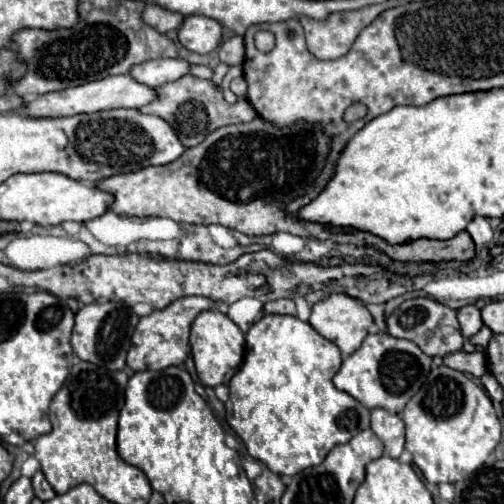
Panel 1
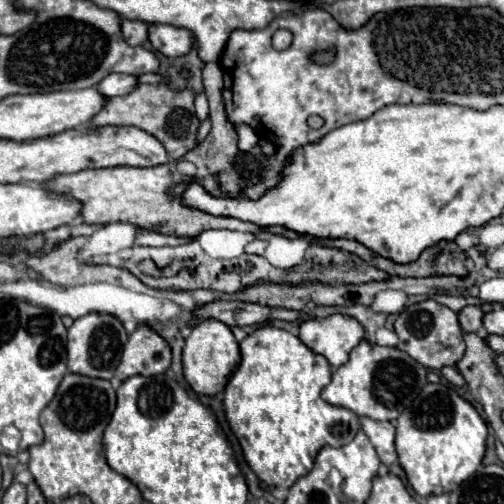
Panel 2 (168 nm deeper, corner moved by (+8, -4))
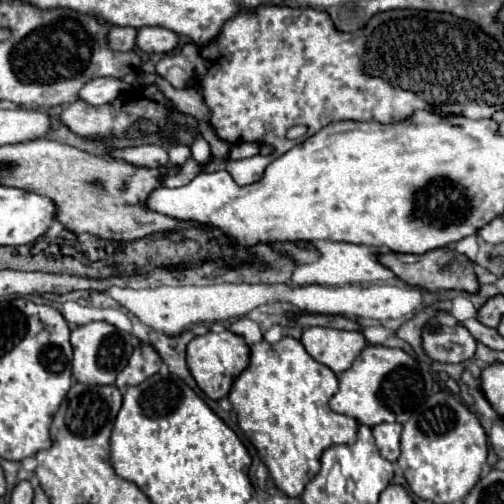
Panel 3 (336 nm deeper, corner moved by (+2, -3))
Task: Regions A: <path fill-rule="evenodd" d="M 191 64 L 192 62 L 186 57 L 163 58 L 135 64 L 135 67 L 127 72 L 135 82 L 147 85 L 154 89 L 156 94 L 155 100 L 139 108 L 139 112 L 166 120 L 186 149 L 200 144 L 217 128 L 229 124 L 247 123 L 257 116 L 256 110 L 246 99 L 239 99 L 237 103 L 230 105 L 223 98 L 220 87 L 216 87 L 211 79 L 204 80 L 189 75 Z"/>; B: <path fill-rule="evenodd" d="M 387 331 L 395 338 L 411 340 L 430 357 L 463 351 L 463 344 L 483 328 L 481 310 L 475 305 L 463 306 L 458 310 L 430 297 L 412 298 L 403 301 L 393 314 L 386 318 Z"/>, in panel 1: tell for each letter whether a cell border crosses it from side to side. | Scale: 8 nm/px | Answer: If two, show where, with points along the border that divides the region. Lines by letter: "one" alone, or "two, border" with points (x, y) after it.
A: two, border (188, 75), (182, 75), (171, 82), (162, 83), (153, 88)
B: two, border (457, 310), (456, 318), (460, 331), (467, 339)

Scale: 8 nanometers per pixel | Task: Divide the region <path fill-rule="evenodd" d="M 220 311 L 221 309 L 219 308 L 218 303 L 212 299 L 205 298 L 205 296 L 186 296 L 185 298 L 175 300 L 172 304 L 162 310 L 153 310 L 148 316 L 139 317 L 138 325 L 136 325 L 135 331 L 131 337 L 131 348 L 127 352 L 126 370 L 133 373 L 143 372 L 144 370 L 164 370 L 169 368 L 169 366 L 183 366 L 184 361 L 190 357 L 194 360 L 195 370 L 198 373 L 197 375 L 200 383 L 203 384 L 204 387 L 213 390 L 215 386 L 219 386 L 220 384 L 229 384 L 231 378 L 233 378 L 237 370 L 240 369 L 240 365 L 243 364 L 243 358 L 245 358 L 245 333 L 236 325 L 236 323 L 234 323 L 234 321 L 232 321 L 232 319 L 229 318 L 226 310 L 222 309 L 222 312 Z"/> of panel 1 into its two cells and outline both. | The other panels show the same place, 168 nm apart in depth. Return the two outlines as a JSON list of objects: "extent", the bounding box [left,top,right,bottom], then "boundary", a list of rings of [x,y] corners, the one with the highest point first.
[{"extent":[126,296,218,373],"boundary":[[[186,296],[175,300],[162,310],[153,310],[148,316],[139,317],[131,337],[131,348],[127,352],[126,370],[136,373],[144,370],[164,370],[169,366],[183,366],[184,361],[190,357],[189,340],[194,319],[201,312],[217,308],[218,303],[205,296]]]},{"extent":[189,308,245,390],"boundary":[[[217,308],[201,312],[194,319],[189,340],[191,346],[190,358],[194,360],[195,370],[198,373],[200,383],[210,390],[213,390],[215,386],[219,386],[220,384],[229,384],[231,378],[240,369],[240,365],[243,364],[243,358],[245,358],[245,333],[229,318],[226,310],[222,309],[222,312],[220,311],[221,309]]]}]

